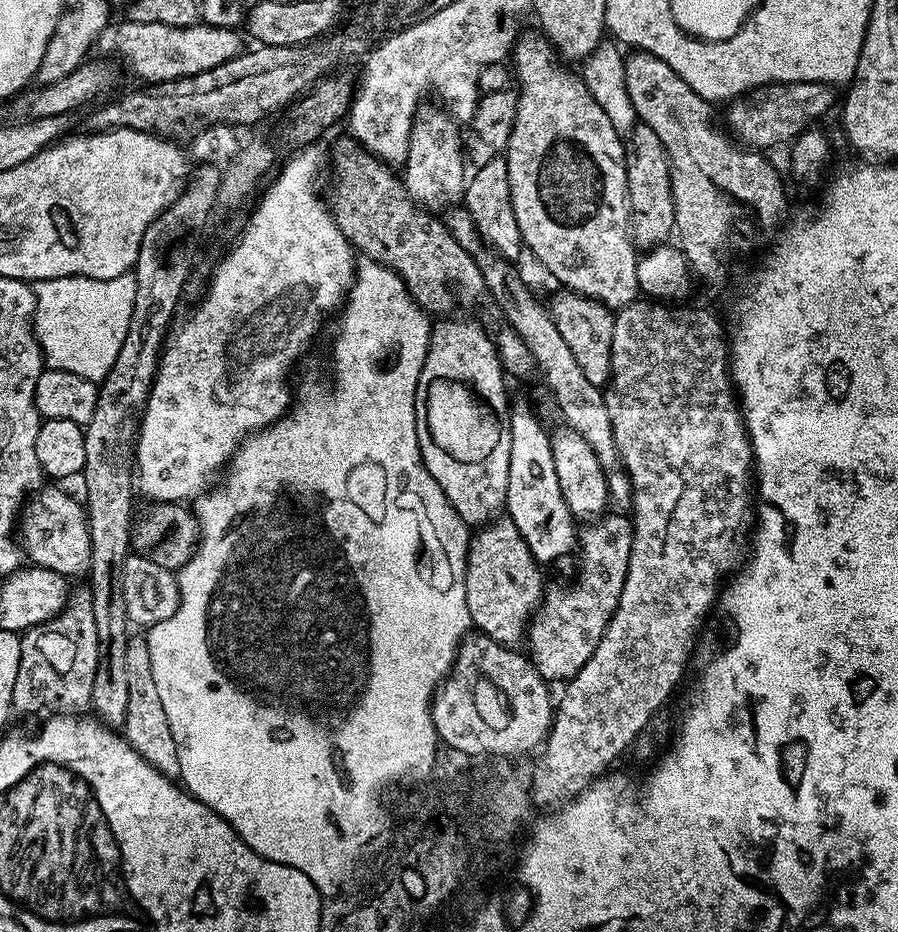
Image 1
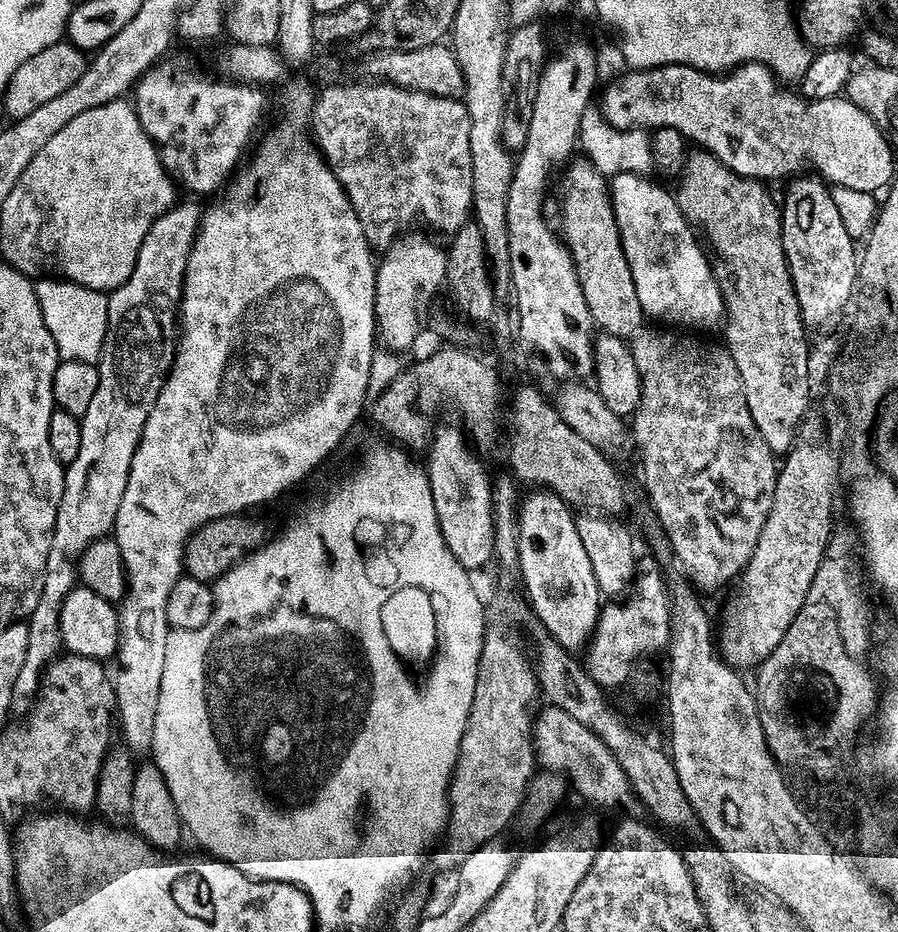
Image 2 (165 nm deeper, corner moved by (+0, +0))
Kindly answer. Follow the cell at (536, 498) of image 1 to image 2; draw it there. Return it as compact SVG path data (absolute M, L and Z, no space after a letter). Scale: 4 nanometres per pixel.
M532 490L518 504L518 573L524 579L532 612L547 635L569 654L587 649L596 619L600 616L602 593L594 582L590 558L578 538L576 516L563 498L547 490Z

